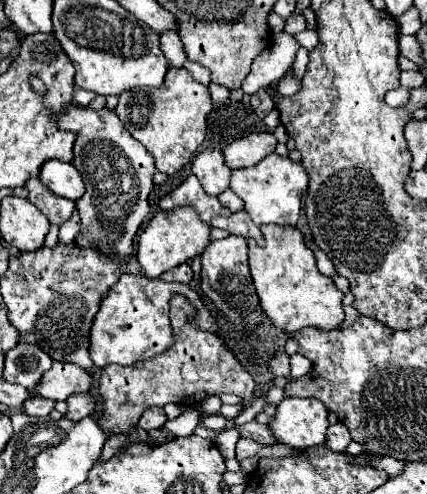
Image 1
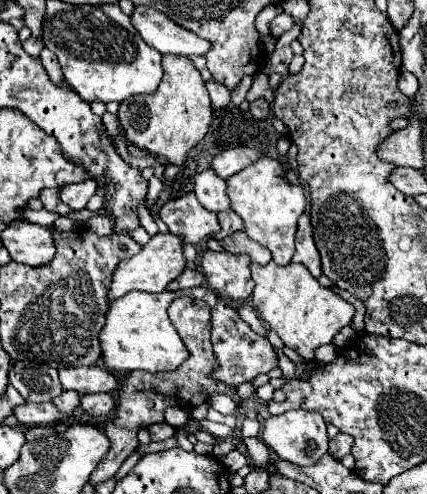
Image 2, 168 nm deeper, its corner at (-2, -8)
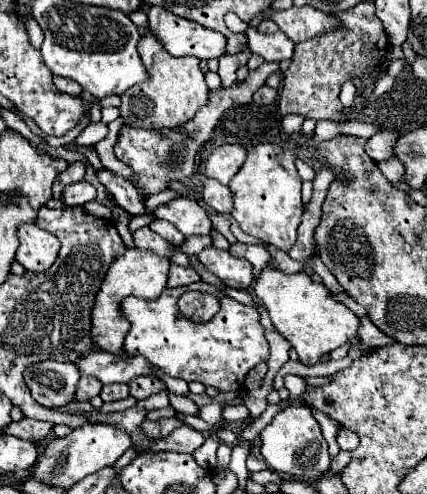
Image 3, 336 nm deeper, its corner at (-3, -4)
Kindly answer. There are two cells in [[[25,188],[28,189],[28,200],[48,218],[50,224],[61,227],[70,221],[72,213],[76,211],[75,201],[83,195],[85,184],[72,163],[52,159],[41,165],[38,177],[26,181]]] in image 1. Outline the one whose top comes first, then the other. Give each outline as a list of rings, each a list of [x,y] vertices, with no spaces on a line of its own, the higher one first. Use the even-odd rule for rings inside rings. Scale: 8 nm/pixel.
[[[48,160],[41,165],[39,176],[42,184],[58,196],[63,196],[70,201],[76,201],[85,191],[80,172],[72,166],[72,163]]]
[[[37,177],[28,179],[25,188],[28,189],[28,200],[55,227],[61,227],[67,221],[70,221],[72,213],[76,211],[75,201],[54,194]]]

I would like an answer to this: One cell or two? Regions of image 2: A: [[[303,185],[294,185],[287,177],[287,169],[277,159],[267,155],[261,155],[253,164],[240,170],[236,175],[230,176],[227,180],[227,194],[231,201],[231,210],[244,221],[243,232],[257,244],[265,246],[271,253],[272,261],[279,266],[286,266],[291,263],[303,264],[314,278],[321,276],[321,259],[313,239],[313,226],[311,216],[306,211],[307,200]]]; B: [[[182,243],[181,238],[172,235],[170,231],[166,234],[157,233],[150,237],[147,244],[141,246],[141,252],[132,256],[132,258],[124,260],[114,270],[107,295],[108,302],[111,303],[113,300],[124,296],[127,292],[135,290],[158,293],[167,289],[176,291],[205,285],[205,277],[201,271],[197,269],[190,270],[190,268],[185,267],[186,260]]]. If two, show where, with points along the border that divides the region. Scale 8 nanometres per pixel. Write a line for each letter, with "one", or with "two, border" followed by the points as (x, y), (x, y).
A: two, border (305, 210), (299, 216), (296, 223), (294, 250), (290, 258), (291, 262)
B: two, border (185, 267), (166, 286), (167, 288)

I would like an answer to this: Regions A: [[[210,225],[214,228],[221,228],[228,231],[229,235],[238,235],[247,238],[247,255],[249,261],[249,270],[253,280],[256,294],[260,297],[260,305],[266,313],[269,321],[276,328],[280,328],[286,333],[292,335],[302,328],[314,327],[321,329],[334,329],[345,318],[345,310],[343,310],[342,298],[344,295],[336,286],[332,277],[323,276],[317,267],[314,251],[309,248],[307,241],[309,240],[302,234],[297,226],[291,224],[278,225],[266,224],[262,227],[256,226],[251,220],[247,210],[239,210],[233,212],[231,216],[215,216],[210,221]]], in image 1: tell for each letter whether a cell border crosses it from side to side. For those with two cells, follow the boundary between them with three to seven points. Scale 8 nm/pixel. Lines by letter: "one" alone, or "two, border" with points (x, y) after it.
A: two, border (260, 227), (259, 230), (263, 234), (264, 239), (262, 245), (251, 237), (247, 239)

